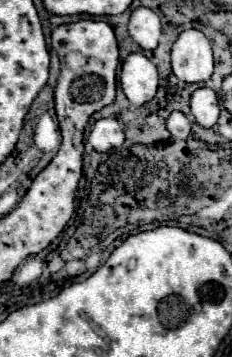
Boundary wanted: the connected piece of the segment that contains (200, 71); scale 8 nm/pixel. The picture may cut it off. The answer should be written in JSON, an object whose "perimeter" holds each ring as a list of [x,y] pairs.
{"perimeter":[[[196,28],[184,30],[172,44],[172,72],[178,80],[204,84],[214,72],[210,40]]]}

